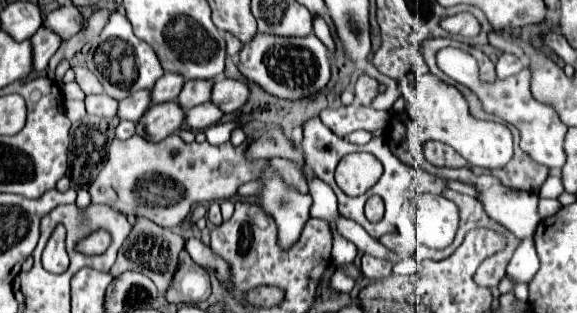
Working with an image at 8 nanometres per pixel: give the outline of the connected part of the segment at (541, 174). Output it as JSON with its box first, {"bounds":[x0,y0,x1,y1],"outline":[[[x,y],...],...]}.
{"bounds":[474,132,550,192],"outline":[[[514,132],[514,158],[508,162],[504,168],[498,170],[474,170],[476,174],[490,174],[498,178],[504,186],[508,188],[518,188],[518,190],[528,190],[528,192],[538,192],[544,180],[550,176],[550,168],[534,162],[530,156],[526,156],[520,146],[518,146],[518,132]]]}

